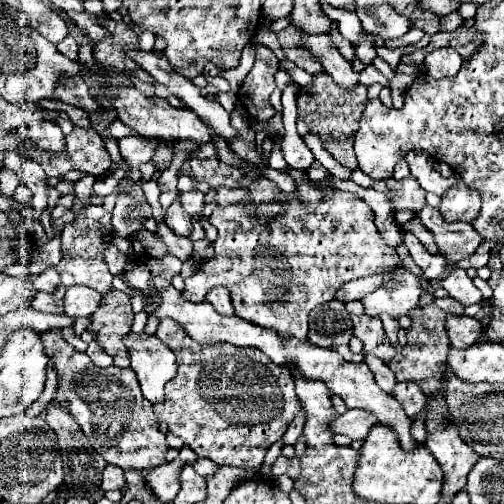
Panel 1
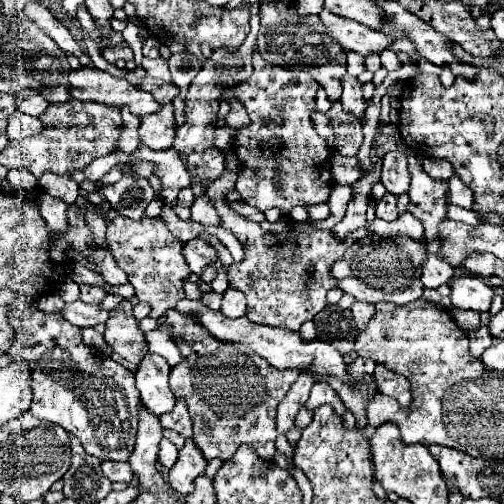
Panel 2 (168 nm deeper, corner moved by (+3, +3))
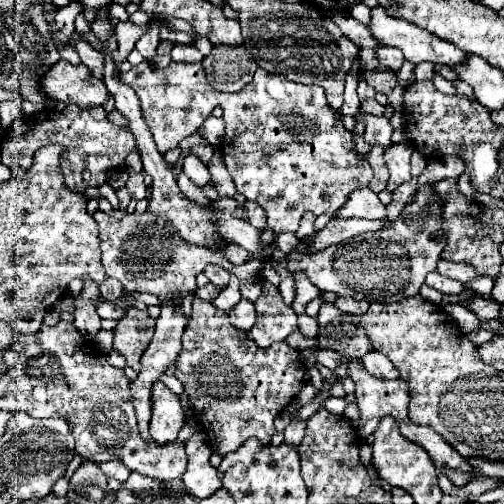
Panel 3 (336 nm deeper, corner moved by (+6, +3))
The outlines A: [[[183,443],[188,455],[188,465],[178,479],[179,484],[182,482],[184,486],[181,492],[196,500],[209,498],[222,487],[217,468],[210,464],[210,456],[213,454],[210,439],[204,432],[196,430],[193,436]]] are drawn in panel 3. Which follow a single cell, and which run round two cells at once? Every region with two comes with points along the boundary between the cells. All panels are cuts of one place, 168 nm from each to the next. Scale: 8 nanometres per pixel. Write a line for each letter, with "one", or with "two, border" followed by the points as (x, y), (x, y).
A: one

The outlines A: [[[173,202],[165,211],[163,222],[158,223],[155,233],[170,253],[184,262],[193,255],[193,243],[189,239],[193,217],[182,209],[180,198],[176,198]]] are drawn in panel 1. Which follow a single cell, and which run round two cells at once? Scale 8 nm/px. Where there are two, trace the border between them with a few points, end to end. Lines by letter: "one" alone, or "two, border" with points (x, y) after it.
A: two, border (162, 222), (178, 236), (188, 237)

